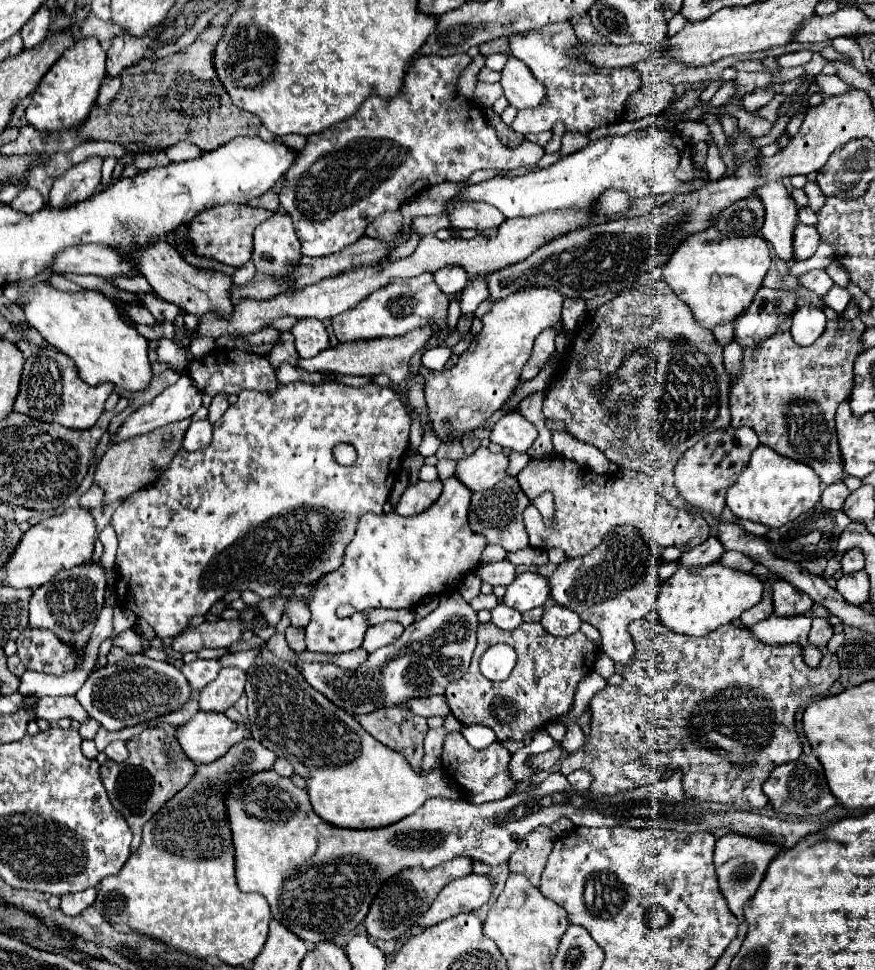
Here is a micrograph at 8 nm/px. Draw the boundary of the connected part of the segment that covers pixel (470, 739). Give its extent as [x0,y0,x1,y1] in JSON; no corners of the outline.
[461,725,497,749]

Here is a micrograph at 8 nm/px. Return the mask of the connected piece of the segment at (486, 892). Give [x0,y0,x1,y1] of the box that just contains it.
[421,873,495,927]

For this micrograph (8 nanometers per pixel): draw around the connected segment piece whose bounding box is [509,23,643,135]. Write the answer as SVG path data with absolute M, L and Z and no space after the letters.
M555 23L555 25L543 27L541 31L513 35L513 37L509 37L509 41L511 41L511 55L521 59L531 69L533 77L539 83L543 83L543 87L547 89L545 99L537 107L521 109L517 113L517 119L511 123L511 127L523 135L551 131L557 121L561 121L567 131L581 133L581 135L589 133L591 129L595 129L603 123L613 125L623 119L621 113L623 113L627 97L635 91L639 91L643 85L641 75L633 67L621 67L621 69L577 67L577 65L589 65L589 61L577 57L579 39L577 39L571 23Z

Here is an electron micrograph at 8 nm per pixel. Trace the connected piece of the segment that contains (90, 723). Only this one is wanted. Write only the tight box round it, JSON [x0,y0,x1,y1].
[79,719,101,739]

